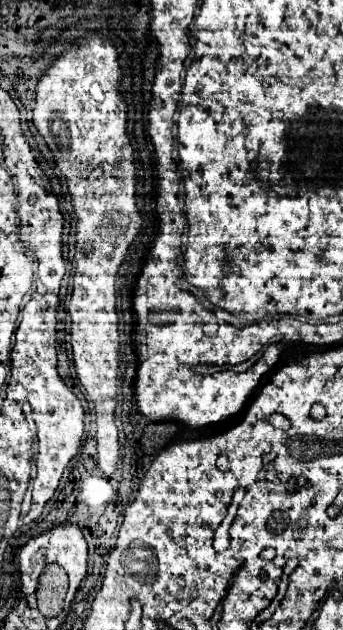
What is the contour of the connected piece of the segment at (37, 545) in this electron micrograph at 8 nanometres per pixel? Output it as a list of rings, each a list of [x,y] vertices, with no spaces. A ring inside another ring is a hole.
[[[68,523],[58,525],[58,527],[42,533],[42,535],[38,535],[26,547],[20,547],[16,553],[16,563],[18,563],[20,570],[21,592],[29,594],[28,590],[37,590],[38,577],[44,573],[46,565],[60,565],[70,579],[70,589],[66,595],[66,611],[68,611],[70,603],[74,599],[74,593],[86,575],[86,557],[88,557],[88,547],[86,547],[86,541],[84,541],[80,527],[76,527],[76,525],[68,525]]]

